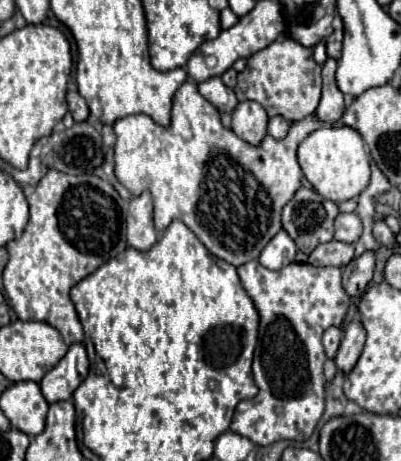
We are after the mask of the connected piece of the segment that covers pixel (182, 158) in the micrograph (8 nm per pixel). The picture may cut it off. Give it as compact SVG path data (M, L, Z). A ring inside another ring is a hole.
M187 81L179 87L173 99L171 127L165 129L157 125L147 115L129 115L119 119L113 129L117 135L115 145L115 175L125 185L133 197L149 191L155 205L155 227L165 231L173 221L183 221L197 239L219 259L239 267L243 263L259 259L263 247L283 229L281 227L281 209L301 187L301 167L297 163L299 143L313 131L323 127L323 121L317 115L309 115L299 123L293 123L287 137L277 141L271 135L255 149L233 131L225 129L219 119L219 111L199 95L195 81ZM209 163L209 195L203 195L201 185L205 181L205 169Z

